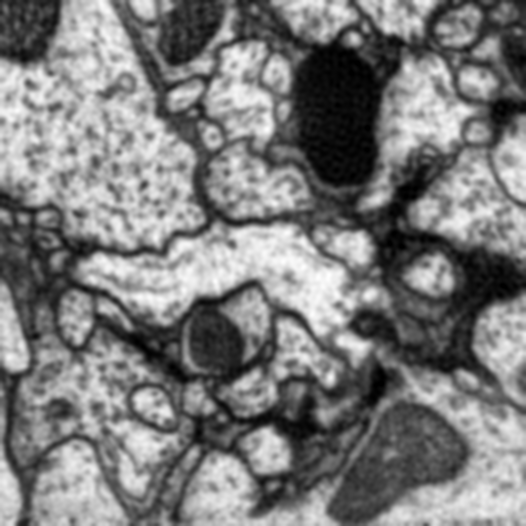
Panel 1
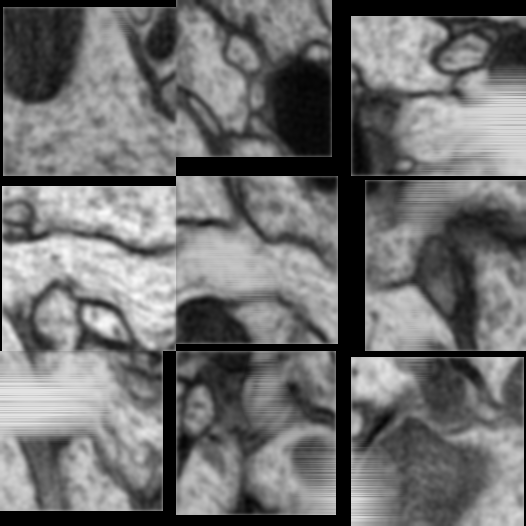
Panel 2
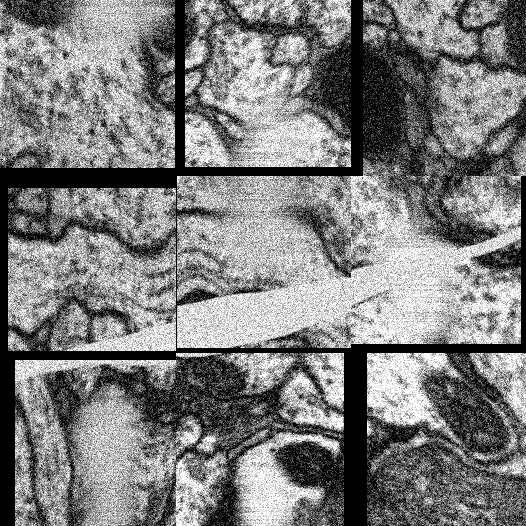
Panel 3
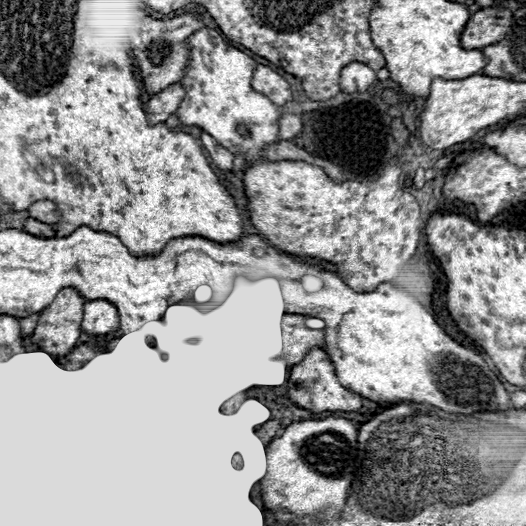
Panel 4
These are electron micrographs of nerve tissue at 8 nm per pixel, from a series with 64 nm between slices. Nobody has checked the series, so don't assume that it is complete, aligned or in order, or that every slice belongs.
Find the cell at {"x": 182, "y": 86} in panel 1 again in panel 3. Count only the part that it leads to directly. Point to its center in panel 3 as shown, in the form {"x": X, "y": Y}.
{"x": 169, "y": 88}

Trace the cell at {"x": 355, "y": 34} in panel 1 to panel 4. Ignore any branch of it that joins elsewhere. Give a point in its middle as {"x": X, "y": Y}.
{"x": 358, "y": 78}

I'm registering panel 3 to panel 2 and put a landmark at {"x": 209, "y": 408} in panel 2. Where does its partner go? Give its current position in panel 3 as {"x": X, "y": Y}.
{"x": 195, "y": 430}

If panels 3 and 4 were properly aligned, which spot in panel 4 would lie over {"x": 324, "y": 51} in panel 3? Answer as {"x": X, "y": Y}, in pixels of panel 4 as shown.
{"x": 309, "y": 102}

